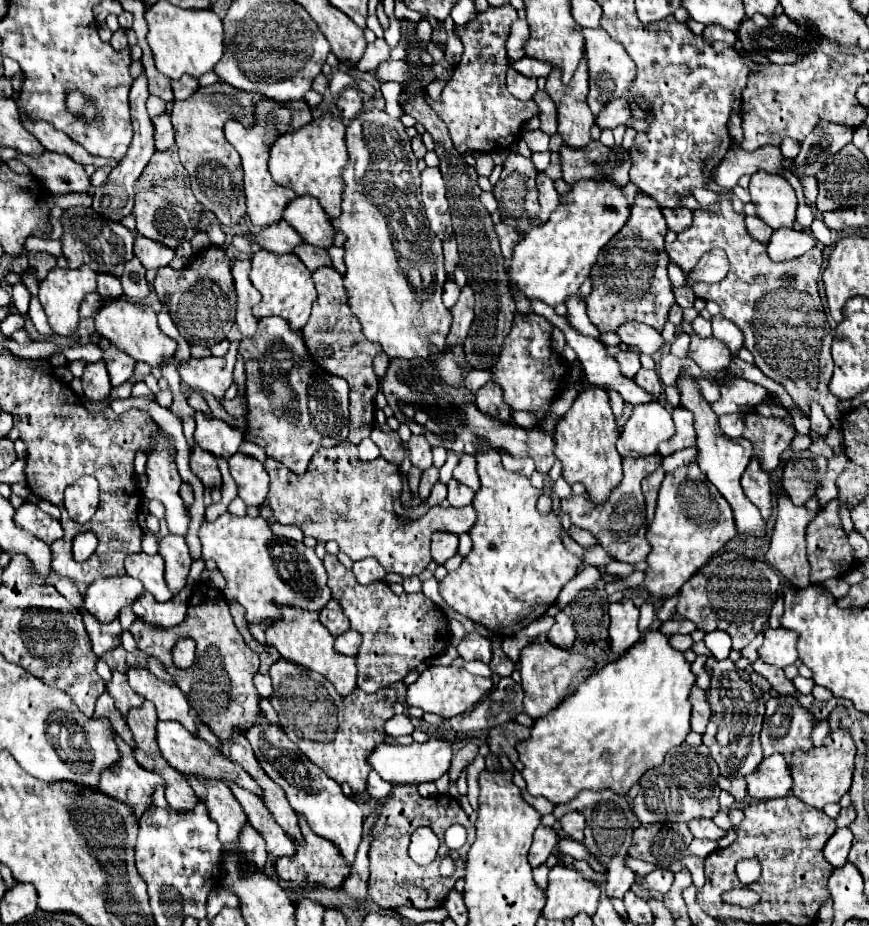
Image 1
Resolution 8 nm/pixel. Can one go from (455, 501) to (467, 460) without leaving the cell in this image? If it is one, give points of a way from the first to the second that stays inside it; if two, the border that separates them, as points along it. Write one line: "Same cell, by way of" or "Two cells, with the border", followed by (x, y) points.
Two cells, with the border (454, 478), (456, 479), (456, 481), (459, 481), (460, 483), (467, 485), (470, 489), (472, 489), (472, 491), (475, 492)

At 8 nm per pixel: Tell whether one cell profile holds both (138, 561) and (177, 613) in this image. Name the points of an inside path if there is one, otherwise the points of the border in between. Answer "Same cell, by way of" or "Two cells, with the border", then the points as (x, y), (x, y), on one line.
Two cells, with the border (145, 590), (152, 593), (152, 595), (156, 598), (156, 601), (159, 602), (167, 602), (173, 596)

